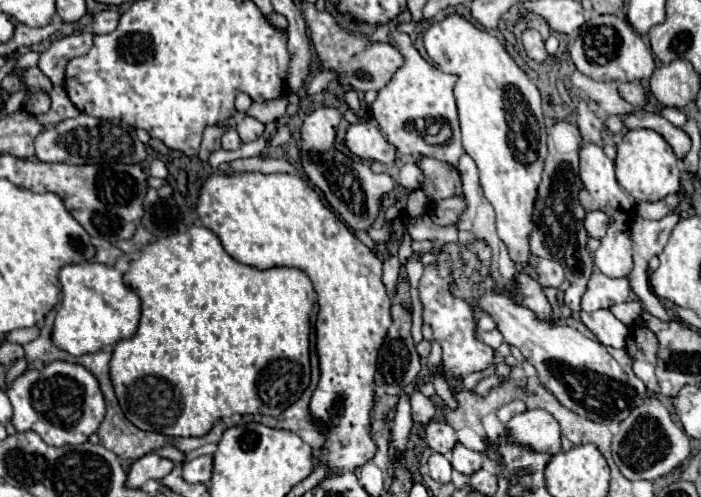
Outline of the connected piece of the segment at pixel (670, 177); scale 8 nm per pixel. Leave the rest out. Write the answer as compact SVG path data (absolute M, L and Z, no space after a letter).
M628 130L618 144L616 178L636 202L658 202L668 194L676 194L680 190L680 170L676 164L676 154L672 148L668 148L668 142L658 132Z

